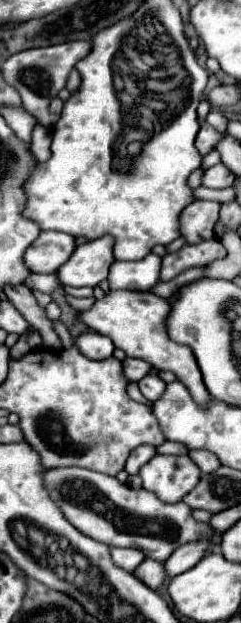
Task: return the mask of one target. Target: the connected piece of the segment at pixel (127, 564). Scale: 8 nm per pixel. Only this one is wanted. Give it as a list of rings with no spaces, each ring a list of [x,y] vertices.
[[[110,549],[110,555],[112,555],[112,561],[114,565],[122,567],[124,571],[134,571],[142,559],[144,559],[144,553],[138,553],[138,549]]]

